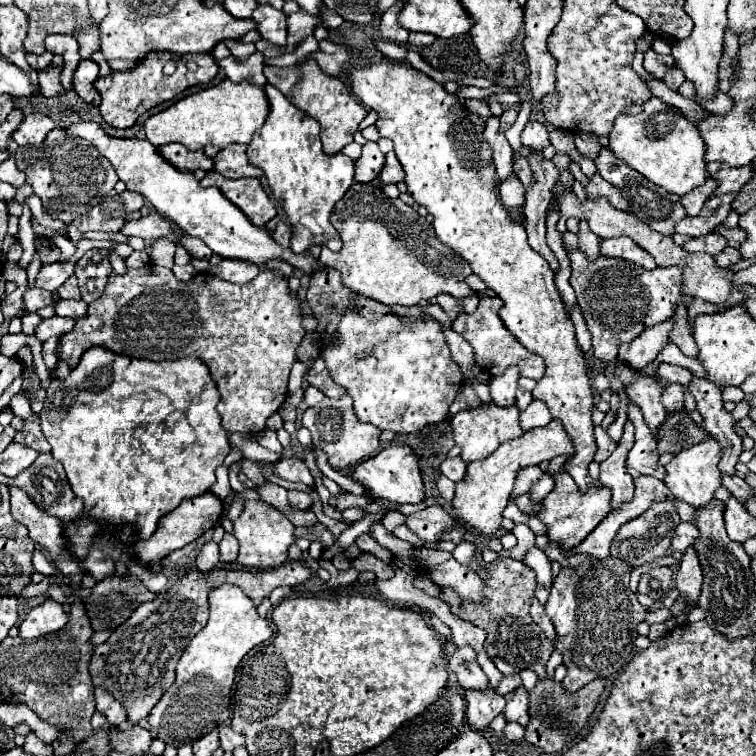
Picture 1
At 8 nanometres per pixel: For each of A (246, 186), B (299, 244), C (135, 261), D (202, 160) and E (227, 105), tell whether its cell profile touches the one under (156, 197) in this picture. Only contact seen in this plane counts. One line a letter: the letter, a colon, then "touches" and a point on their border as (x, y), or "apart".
A: touches (232, 202)
B: touches (295, 253)
C: apart
D: touches (171, 162)
E: touches (150, 142)

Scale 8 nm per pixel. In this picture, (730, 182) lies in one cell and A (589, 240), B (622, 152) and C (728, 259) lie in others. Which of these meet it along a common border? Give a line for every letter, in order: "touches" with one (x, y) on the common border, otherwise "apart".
A: apart
B: touches (707, 169)
C: apart

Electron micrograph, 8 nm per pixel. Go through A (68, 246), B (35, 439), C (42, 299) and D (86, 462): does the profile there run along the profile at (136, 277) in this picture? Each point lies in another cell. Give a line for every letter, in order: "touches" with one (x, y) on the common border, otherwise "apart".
A: apart
B: apart
C: apart
D: touches (172, 360)

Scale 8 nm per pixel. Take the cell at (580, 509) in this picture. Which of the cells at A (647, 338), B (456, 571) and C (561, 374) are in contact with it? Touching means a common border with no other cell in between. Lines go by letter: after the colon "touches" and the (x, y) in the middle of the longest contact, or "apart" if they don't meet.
A: apart
B: apart
C: touches (576, 483)

